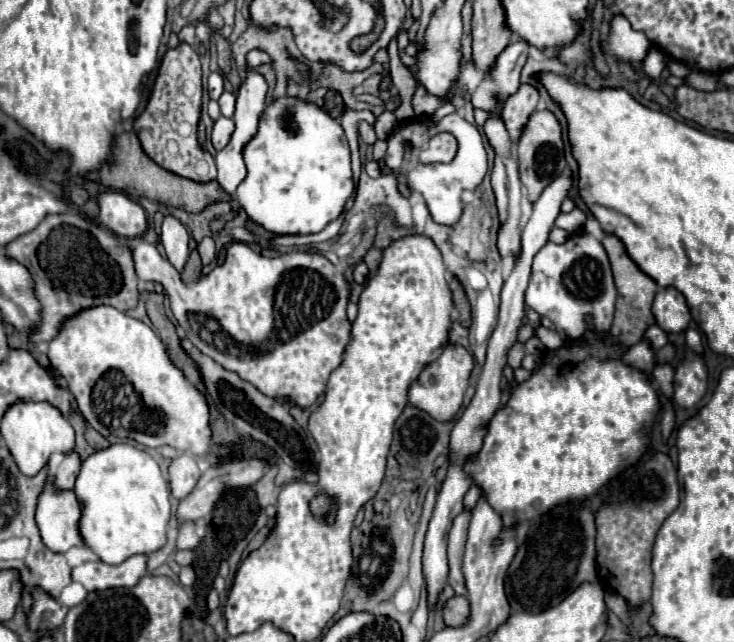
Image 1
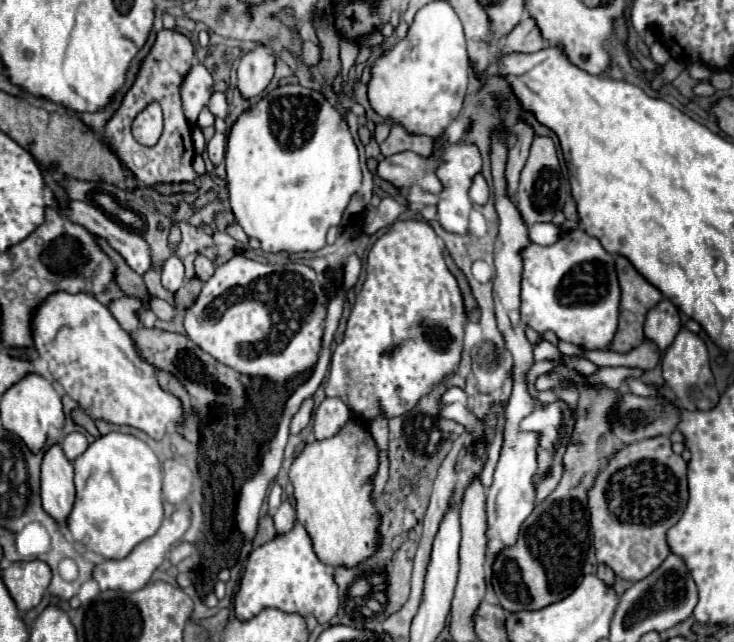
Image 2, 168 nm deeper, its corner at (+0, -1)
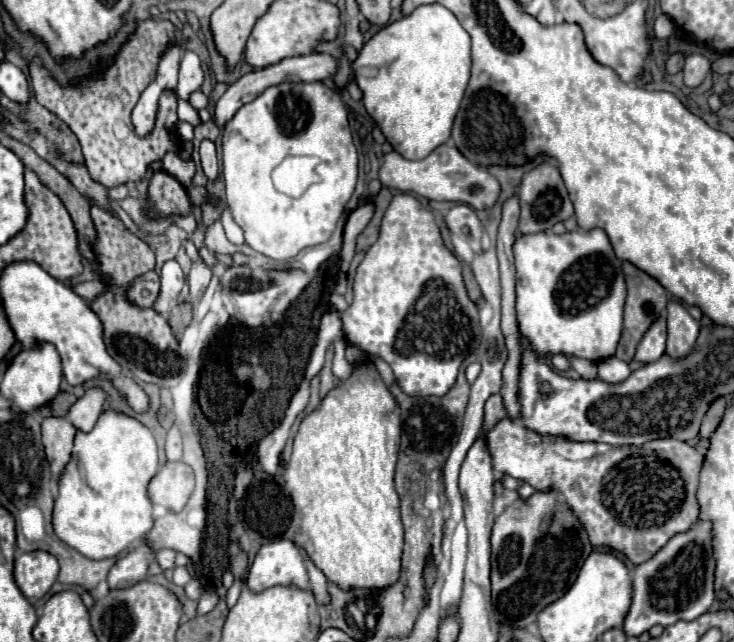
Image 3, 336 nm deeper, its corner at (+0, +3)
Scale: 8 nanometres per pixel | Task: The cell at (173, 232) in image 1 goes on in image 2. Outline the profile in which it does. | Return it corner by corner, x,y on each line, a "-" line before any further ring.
168,258
162,270
162,286
170,292
176,292
184,284
184,264
180,258

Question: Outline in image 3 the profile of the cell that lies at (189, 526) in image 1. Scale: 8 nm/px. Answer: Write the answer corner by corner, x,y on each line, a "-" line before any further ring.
162,548
162,550
156,552
156,560
158,560
158,564
162,566
162,570
174,568
174,558
176,558
176,552
170,550
170,548

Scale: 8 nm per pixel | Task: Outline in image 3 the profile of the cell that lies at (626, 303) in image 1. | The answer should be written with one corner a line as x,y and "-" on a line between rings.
622,262
622,272
624,272
624,278
626,278
626,286
628,286
628,298
626,298
626,304
624,304
624,330
622,330
618,350
616,350
616,358
630,362
634,358
634,352
636,352
640,338
644,336
644,332
648,330
652,320
656,320
656,316
660,316
666,310
668,294
656,280
652,280
652,276
638,270
630,262

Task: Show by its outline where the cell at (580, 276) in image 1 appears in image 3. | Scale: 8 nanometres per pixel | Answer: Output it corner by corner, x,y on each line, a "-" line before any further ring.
602,228
578,232
538,232
516,240
516,312
520,332
530,340
530,346
540,356
574,354
600,362
614,356
622,332
622,308
626,300
626,284
610,240

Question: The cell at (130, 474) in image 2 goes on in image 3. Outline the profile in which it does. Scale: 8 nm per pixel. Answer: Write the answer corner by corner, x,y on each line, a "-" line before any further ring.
106,410
98,418
92,432
88,434
78,432
74,438
72,458
60,476
58,498
52,514
56,536
70,548
78,550
80,554
92,560
118,556
122,550
142,540
152,530
154,518
152,518
152,502
148,496
148,482
154,478
156,470
158,470
158,448
150,430
130,416

